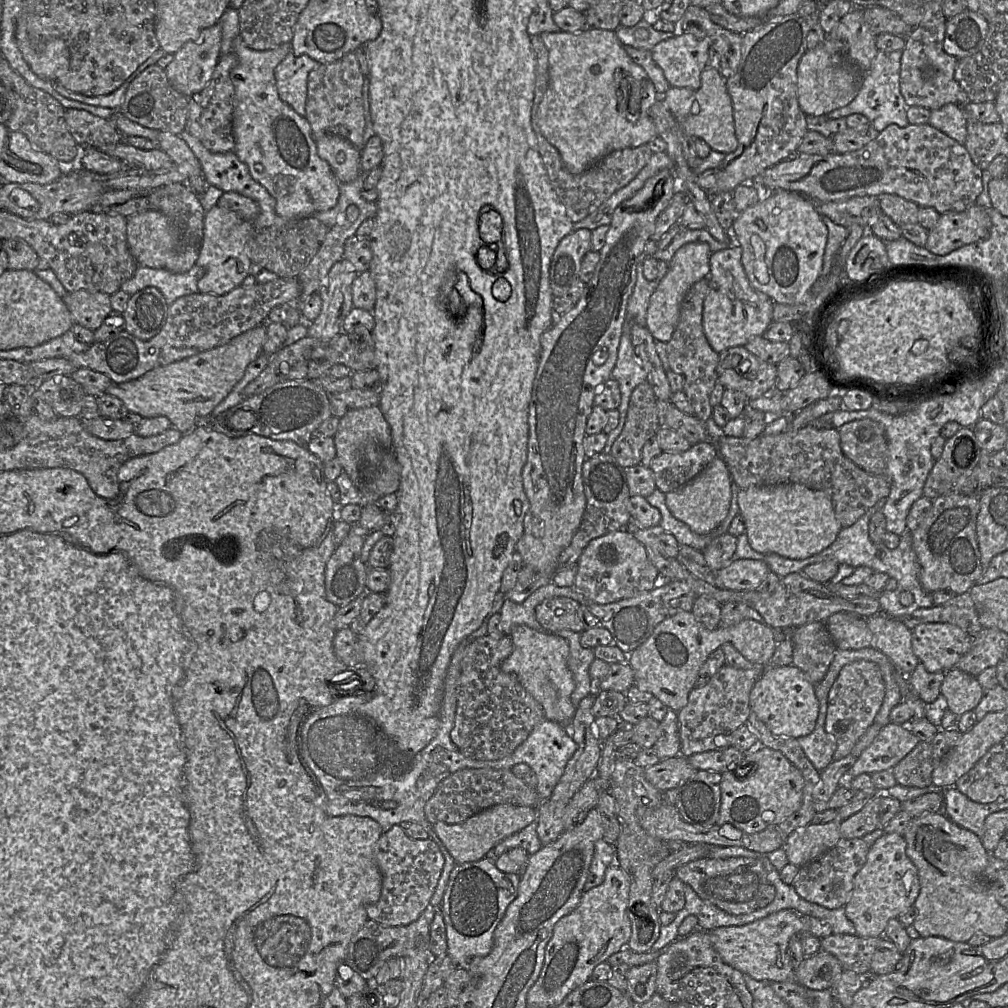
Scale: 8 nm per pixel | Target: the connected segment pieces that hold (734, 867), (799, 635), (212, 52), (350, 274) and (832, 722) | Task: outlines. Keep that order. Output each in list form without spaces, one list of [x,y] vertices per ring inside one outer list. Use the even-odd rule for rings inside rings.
[[[748,857],[701,858],[680,866],[675,877],[691,886],[705,901],[730,915],[748,914],[757,909],[761,887],[769,884],[761,861]]]
[[[812,622],[791,631],[793,645],[793,666],[799,668],[812,684],[816,685],[825,677],[837,650],[824,622]]]
[[[218,23],[201,31],[198,38],[187,42],[175,54],[164,69],[171,86],[183,96],[190,98],[205,88],[221,56],[222,29]]]
[[[345,259],[331,268],[319,289],[321,313],[313,322],[308,323],[308,336],[331,340],[342,333],[342,322],[354,307],[352,286],[357,275]]]
[[[855,661],[840,671],[828,696],[825,732],[832,735],[837,744],[833,761],[848,756],[858,739],[874,723],[885,696],[885,683],[877,664],[869,661]]]

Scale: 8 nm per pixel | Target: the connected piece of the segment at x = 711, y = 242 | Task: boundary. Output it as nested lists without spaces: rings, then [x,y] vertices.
[[[678,222],[658,241],[658,249],[652,256],[657,260],[669,263],[676,251],[690,242],[706,242],[710,247],[711,253],[730,246],[739,246],[736,244],[735,237],[733,237],[732,226],[726,231],[728,233],[728,241],[720,242],[706,228],[689,229]]]

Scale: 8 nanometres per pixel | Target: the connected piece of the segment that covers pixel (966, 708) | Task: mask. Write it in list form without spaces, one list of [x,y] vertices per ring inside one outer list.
[[[953,668],[946,672],[941,685],[941,695],[934,702],[940,708],[948,708],[952,713],[961,716],[978,706],[983,691],[976,677]]]

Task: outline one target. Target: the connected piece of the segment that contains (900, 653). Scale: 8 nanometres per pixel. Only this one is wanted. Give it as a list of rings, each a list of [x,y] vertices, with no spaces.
[[[876,614],[865,619],[874,636],[873,647],[885,654],[893,663],[898,672],[910,675],[920,663],[912,649],[912,630],[908,629],[899,619]]]

